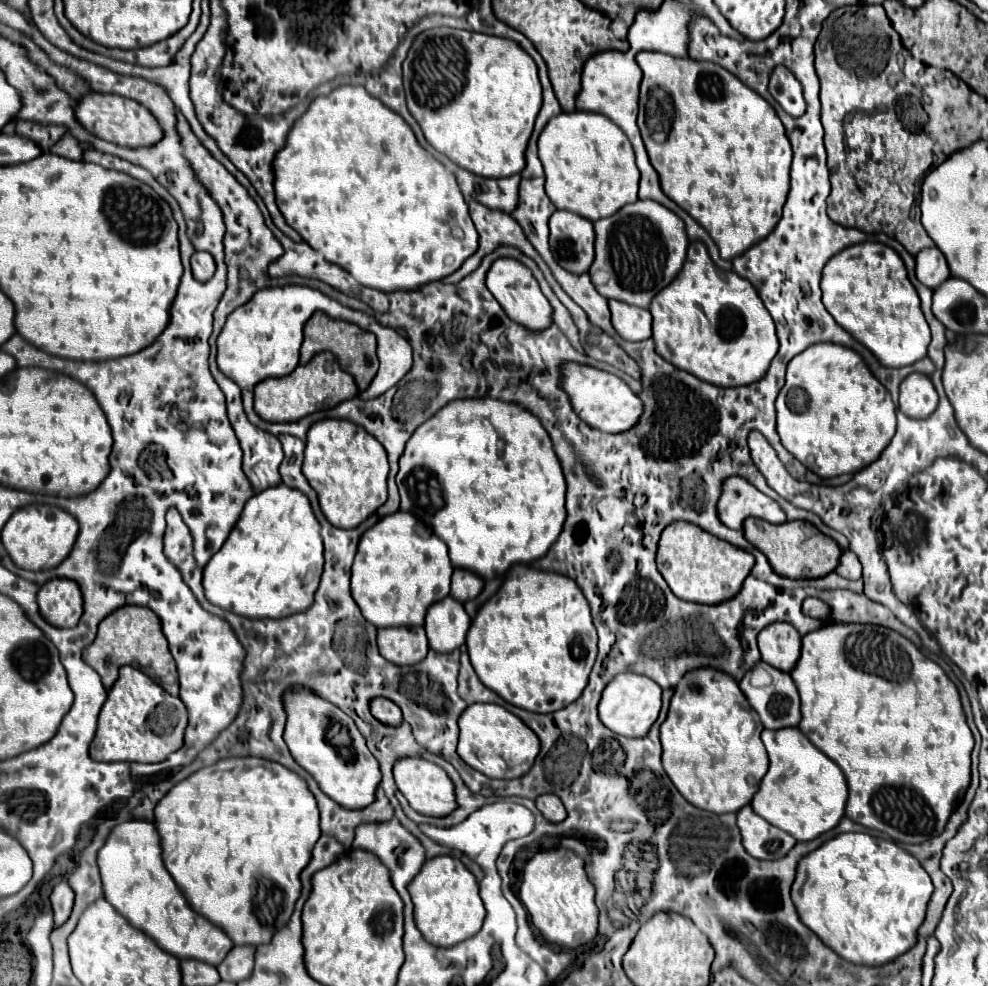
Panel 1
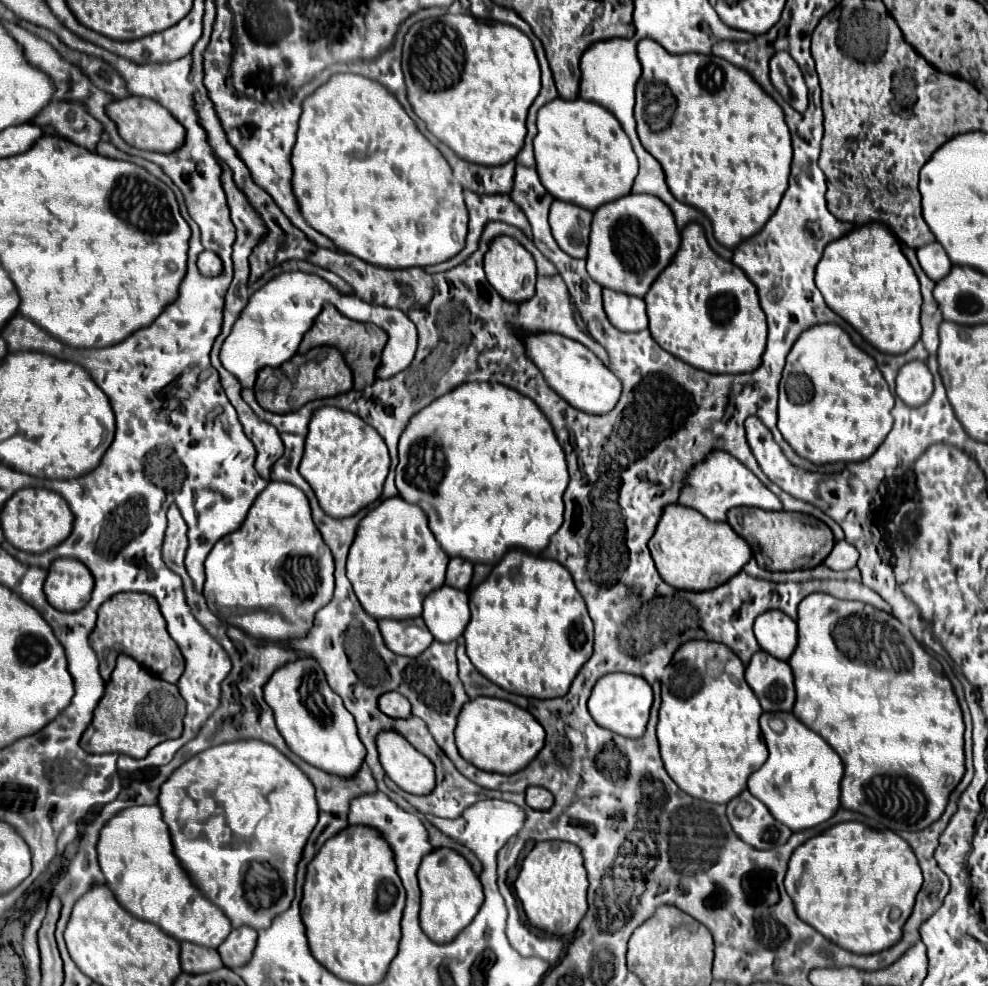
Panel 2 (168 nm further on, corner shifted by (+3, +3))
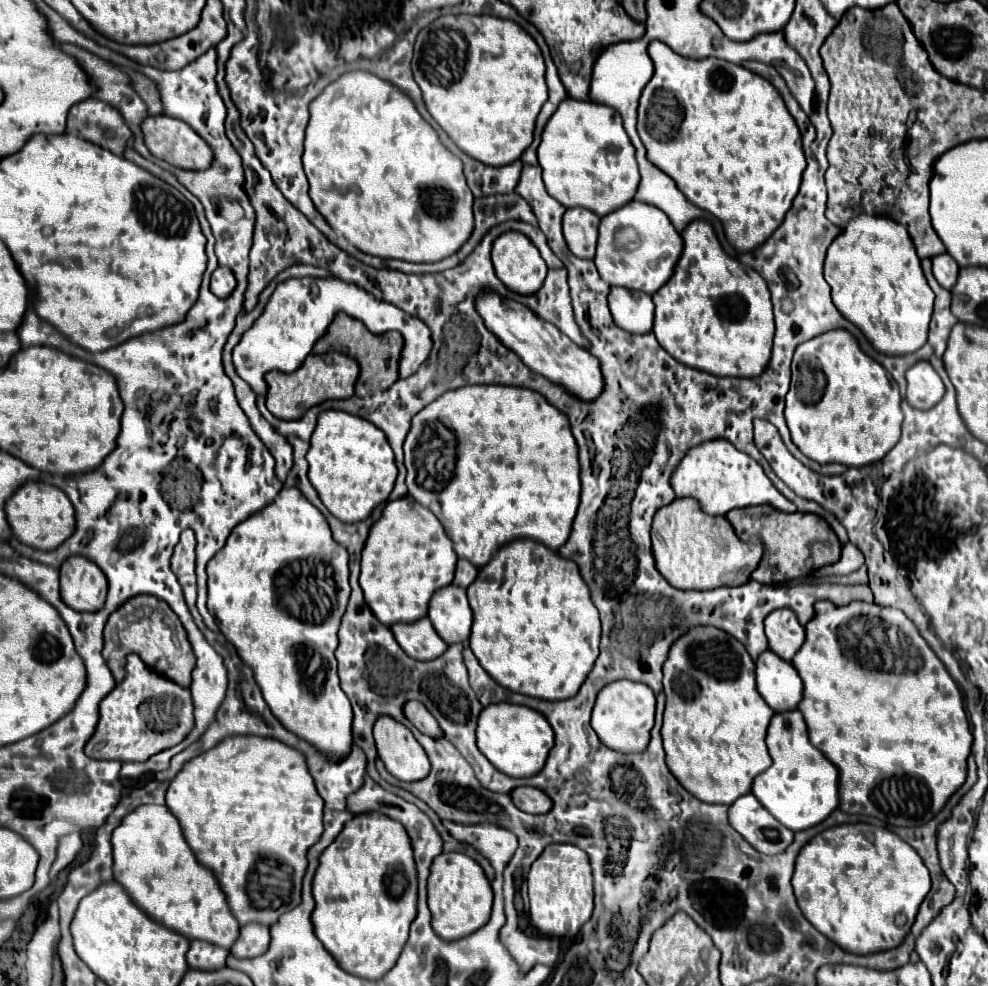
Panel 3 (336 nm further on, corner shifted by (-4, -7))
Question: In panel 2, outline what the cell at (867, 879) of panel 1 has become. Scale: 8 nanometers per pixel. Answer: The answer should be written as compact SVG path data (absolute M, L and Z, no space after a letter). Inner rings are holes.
M841 822L823 834L807 840L789 860L785 888L795 904L797 916L821 932L827 940L853 954L877 954L899 942L899 932L913 912L915 896L921 890L923 874L909 844L891 830L873 830L863 822ZM891 912L899 912L899 920L891 922Z

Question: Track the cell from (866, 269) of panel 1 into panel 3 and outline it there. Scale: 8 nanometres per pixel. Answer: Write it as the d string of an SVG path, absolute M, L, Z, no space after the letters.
M870 214L852 218L828 248L824 278L832 288L836 308L864 332L878 352L902 356L926 344L934 292L924 278L908 230L892 218Z

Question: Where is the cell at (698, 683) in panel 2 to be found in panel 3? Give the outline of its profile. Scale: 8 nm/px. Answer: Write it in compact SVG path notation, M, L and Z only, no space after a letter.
M694 626L670 646L662 672L666 694L662 740L670 772L702 802L730 806L736 798L748 794L754 778L772 764L764 738L774 710L756 690L754 660L732 634L716 626Z

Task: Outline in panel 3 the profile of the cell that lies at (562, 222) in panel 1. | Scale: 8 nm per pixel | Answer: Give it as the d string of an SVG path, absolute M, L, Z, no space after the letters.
M570 208L564 214L564 238L578 258L594 258L600 216L584 208Z

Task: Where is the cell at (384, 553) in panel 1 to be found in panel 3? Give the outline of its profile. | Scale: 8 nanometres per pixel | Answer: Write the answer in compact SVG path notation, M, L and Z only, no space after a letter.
M412 496L388 502L380 520L370 528L370 536L362 550L360 586L374 616L392 626L396 622L416 622L428 614L432 594L452 584L456 568L456 552L446 536L440 520Z

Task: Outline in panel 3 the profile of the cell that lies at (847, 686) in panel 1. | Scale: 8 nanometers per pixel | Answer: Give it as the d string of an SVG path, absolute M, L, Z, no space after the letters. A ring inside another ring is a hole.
M818 600L814 604L814 618L806 624L806 642L792 658L792 664L804 682L804 698L800 700L798 710L804 714L804 720L808 724L810 742L818 750L822 750L830 758L830 762L834 762L836 768L840 770L838 794L840 794L840 808L844 812L874 816L892 826L920 826L920 822L928 822L928 818L938 814L942 810L942 806L946 804L946 800L964 784L966 758L970 756L970 746L972 746L972 732L970 732L966 712L964 712L962 694L960 694L956 682L952 680L952 676L948 674L946 666L940 662L940 658L934 654L934 650L920 636L916 624L902 610L896 612L894 608L880 606L880 604L868 604L868 602L860 602L860 600L854 600L848 606L834 606L830 600ZM874 618L878 618L882 622L882 628L880 628L882 634L870 634Z

